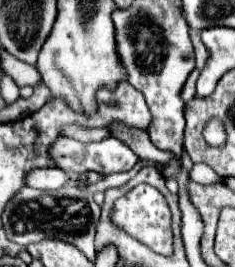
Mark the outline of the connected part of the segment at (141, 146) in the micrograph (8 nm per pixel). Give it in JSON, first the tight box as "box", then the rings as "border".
{"box":[109,123,175,165],"border":[[[115,123],[115,127],[109,127],[109,129],[113,131],[113,137],[121,137],[121,141],[127,143],[133,153],[139,155],[139,159],[151,159],[151,161],[163,163],[163,165],[165,163],[169,165],[175,159],[173,153],[157,149],[145,131],[131,129],[131,127],[119,125],[119,123]]]}

